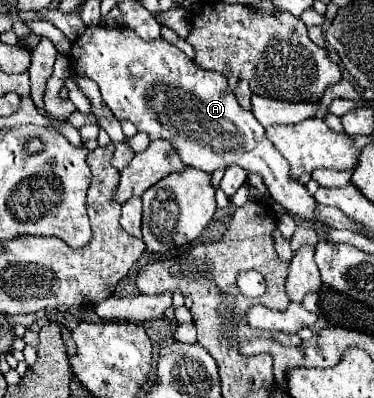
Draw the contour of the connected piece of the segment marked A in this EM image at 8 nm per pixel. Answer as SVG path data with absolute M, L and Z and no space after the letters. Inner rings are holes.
M91 26L85 30L79 40L73 42L69 52L71 70L77 76L91 78L97 82L103 102L109 106L113 116L117 120L131 120L139 132L147 132L151 140L163 138L171 142L171 146L179 152L181 160L187 166L193 166L197 170L203 170L207 174L215 172L217 168L227 166L241 166L247 172L257 172L263 176L269 194L275 202L279 202L283 208L303 216L317 220L315 210L315 198L307 192L305 186L289 178L289 164L285 158L273 148L273 144L265 136L265 128L255 120L255 116L249 110L243 110L237 102L237 98L231 94L227 80L223 74L213 70L203 70L201 66L195 66L185 52L181 52L177 46L165 42L163 38L145 42L141 40L131 28L121 26L115 30L105 30L103 26Z

